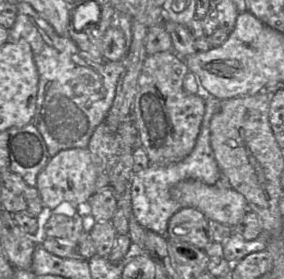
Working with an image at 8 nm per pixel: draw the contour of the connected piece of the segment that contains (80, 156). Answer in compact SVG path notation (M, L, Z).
M71 148L61 150L48 160L47 165L37 176L36 188L39 191L43 207L56 209L61 203L67 202L77 212L77 206L88 200L96 192L96 169L88 148Z

